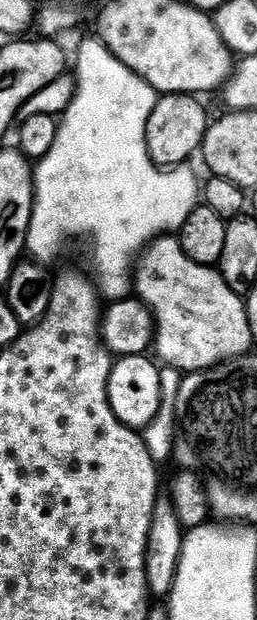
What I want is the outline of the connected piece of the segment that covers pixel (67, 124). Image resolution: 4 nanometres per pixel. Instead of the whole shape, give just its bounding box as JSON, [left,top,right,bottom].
[26,37,200,301]

